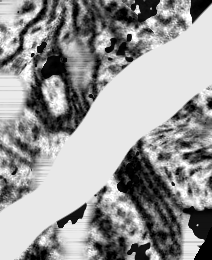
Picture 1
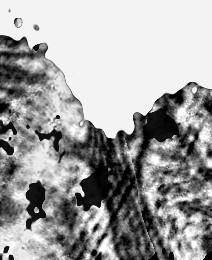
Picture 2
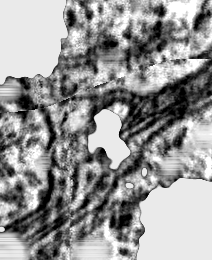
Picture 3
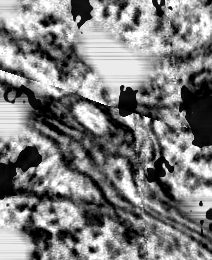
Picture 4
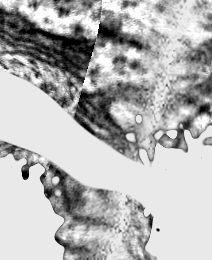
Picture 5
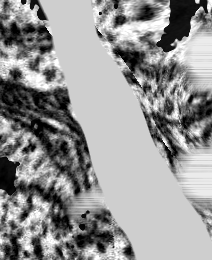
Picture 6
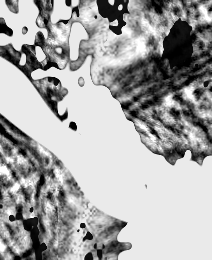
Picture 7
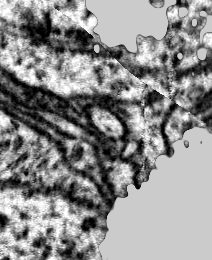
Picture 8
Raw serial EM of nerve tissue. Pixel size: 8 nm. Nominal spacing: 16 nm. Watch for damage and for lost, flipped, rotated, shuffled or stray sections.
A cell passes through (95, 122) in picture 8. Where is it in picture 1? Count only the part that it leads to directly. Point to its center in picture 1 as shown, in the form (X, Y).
(54, 94)

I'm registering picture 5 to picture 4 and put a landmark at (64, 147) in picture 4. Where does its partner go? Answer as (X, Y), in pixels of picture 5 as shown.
(71, 185)

